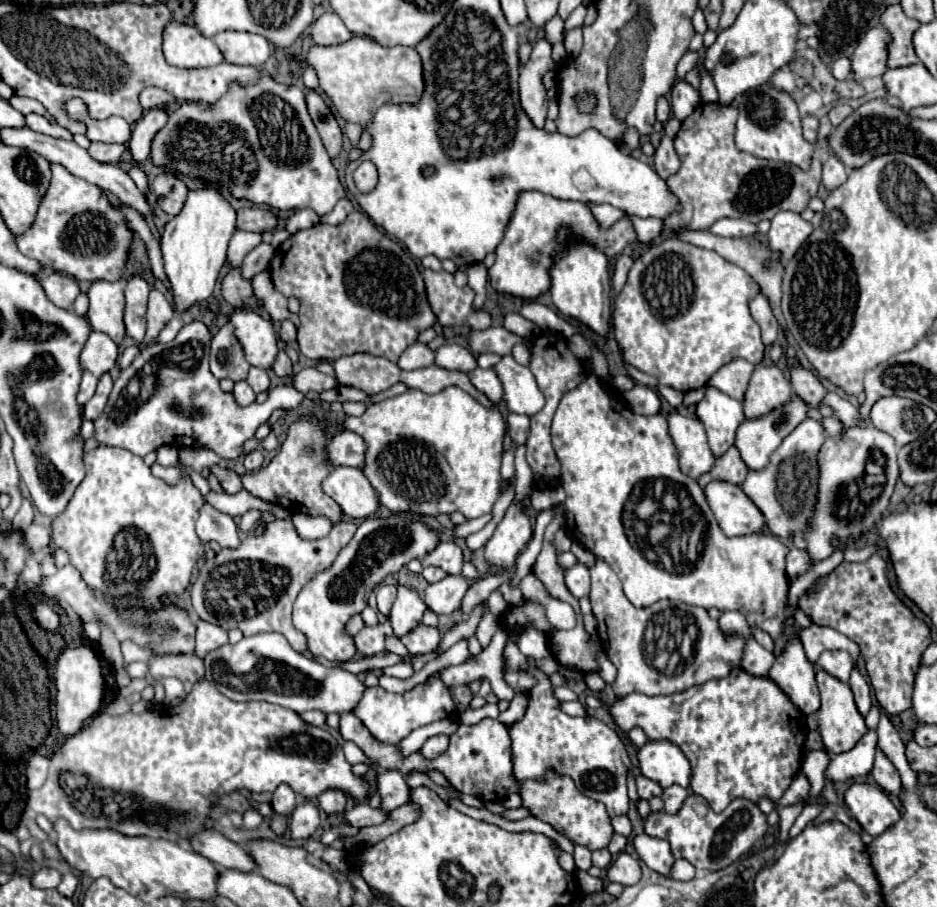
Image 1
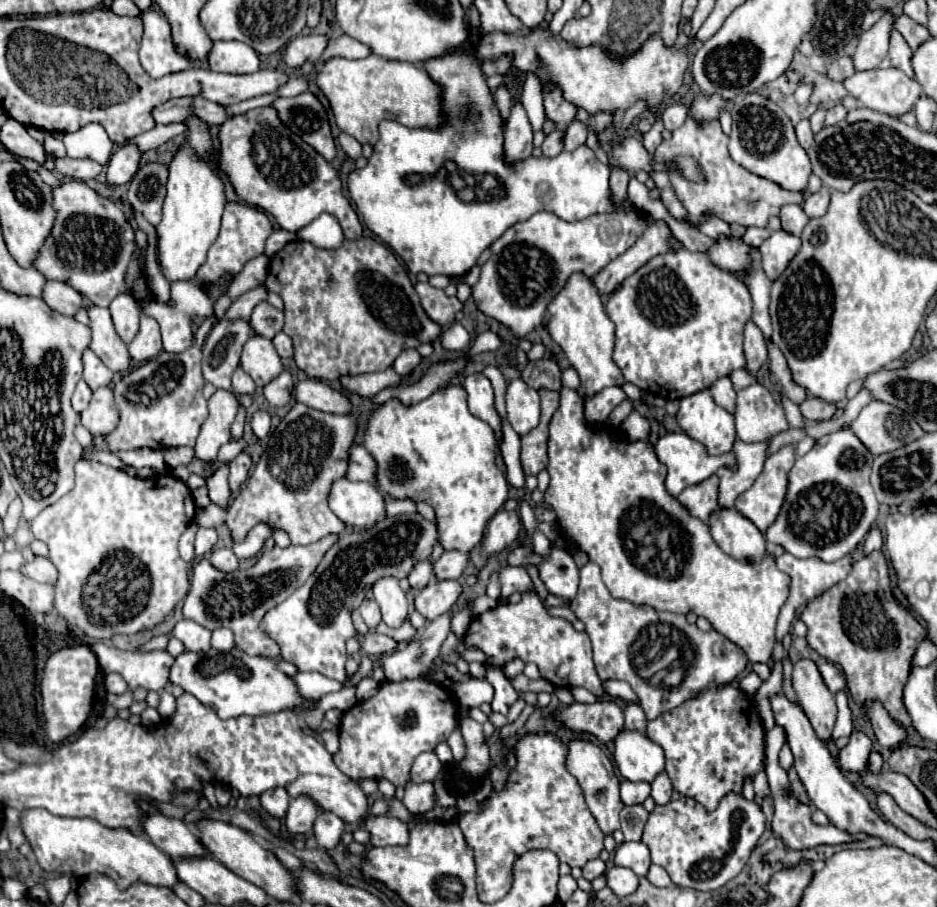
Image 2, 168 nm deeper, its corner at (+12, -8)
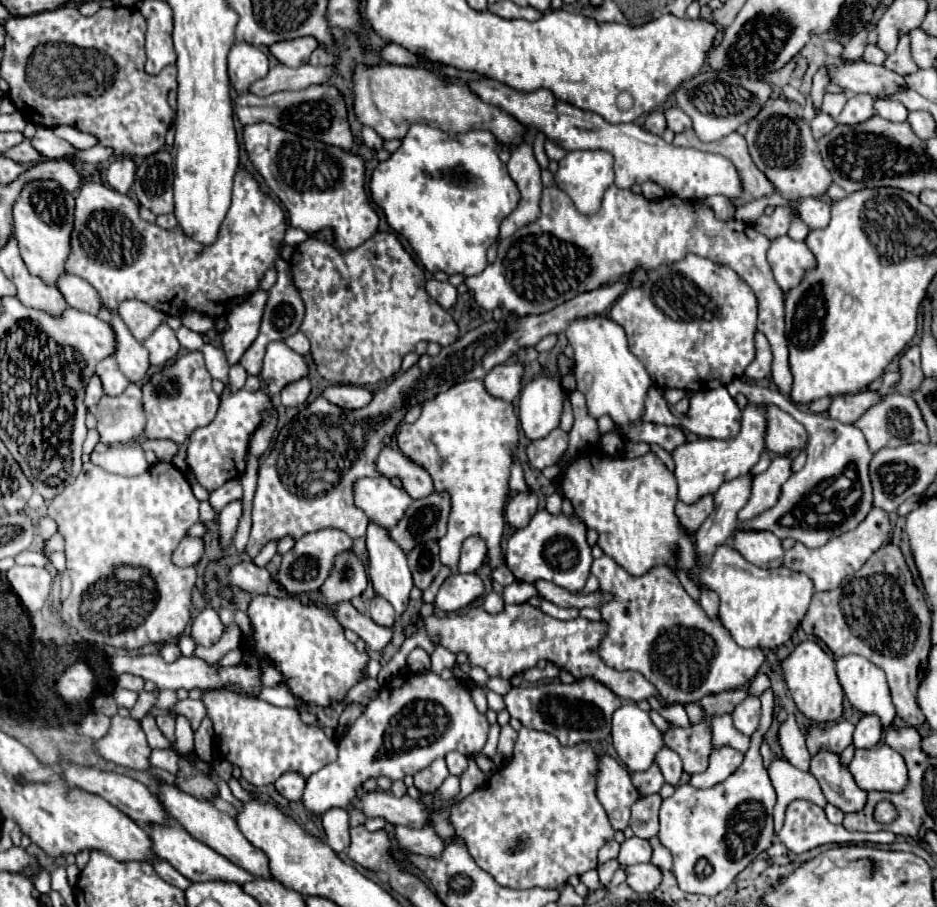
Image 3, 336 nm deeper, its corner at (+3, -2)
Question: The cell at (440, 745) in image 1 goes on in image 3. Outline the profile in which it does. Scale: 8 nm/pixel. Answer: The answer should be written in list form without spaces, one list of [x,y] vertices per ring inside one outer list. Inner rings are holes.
[[[443,757],[435,759],[427,769],[415,775],[415,787],[419,791],[435,791],[449,777],[449,769]]]

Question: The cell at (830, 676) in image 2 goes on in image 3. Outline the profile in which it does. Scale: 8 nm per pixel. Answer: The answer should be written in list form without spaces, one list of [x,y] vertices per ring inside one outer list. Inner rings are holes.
[[[845,655],[835,661],[839,683],[851,705],[863,713],[877,715],[883,727],[893,725],[897,711],[885,683],[885,673],[859,655]]]

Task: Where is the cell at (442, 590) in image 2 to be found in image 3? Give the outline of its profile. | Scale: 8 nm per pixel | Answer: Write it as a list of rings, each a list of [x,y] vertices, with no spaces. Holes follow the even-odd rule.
[[[449,575],[435,597],[435,607],[439,607],[445,613],[451,613],[475,601],[481,593],[483,581],[477,575]]]

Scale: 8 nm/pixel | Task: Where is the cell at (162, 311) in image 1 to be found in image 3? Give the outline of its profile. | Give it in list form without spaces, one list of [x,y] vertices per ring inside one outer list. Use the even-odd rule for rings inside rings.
[[[161,323],[145,341],[145,349],[149,351],[149,359],[153,365],[165,365],[169,359],[173,359],[179,351],[179,341],[173,333],[173,329],[167,323]]]

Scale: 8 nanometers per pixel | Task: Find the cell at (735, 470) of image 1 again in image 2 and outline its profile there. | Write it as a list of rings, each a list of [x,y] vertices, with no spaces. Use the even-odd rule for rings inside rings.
[[[710,477],[704,483],[698,483],[696,487],[684,489],[676,499],[682,507],[688,509],[692,517],[698,517],[700,521],[708,521],[708,517],[718,509],[718,477]]]

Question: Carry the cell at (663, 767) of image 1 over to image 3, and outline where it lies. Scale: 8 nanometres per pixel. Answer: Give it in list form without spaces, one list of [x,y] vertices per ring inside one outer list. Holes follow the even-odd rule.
[[[625,703],[613,713],[613,747],[629,771],[647,771],[663,749],[663,735],[635,703]]]

